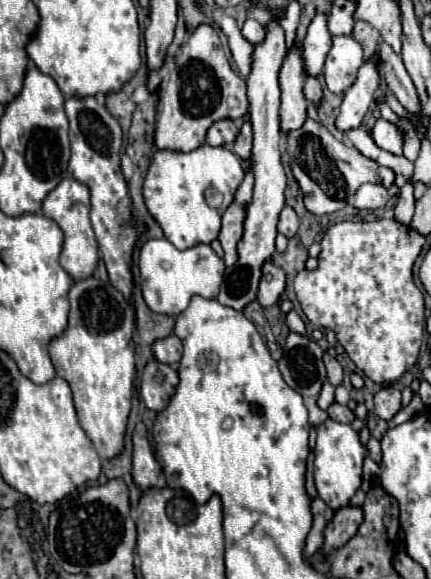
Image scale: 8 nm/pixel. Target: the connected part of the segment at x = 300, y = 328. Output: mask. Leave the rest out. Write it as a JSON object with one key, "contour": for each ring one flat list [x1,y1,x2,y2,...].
{"contour":[[291,309,289,313,287,313,287,327,291,329,291,331,295,331,295,333,305,333,305,323,303,323,303,319]]}

